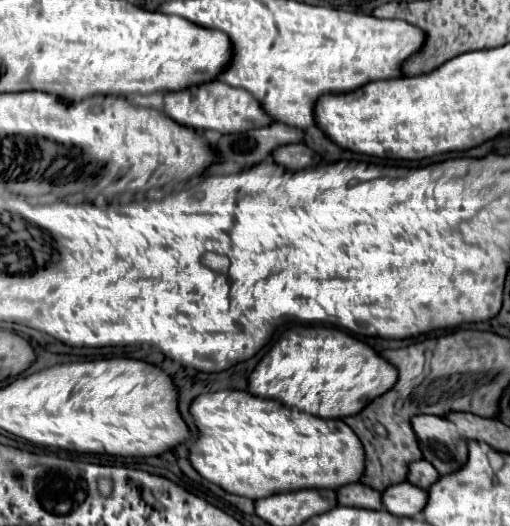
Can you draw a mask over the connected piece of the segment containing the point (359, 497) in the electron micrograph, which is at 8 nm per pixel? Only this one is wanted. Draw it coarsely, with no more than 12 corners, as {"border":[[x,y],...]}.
{"border":[[366,484],[338,488],[340,506],[384,510],[382,492]]}

